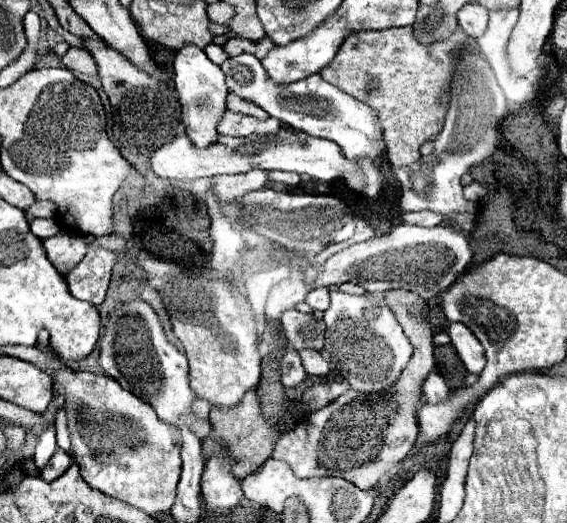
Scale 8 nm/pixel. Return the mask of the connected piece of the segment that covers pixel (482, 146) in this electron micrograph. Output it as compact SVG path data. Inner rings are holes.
M463 51L461 55L463 57L455 71L451 89L451 107L445 119L445 127L433 143L433 153L395 172L403 195L401 211L431 209L441 213L445 219L451 219L455 213L468 213L475 217L477 215L477 207L470 204L463 195L461 177L473 165L483 163L497 151L501 143L499 129L503 117L509 115L509 103L501 93L491 67L471 51Z

